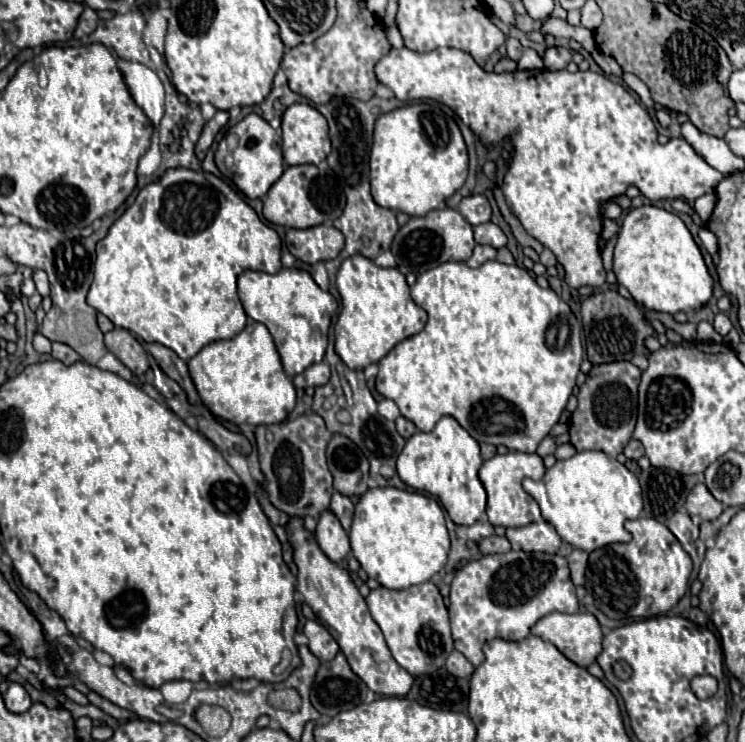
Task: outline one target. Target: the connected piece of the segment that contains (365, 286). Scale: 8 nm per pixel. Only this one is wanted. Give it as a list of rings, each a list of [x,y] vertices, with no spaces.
[[[351,256],[341,264],[341,272],[337,272],[337,290],[341,294],[341,314],[335,324],[335,352],[351,370],[363,370],[379,362],[399,342],[421,332],[427,322],[427,312],[413,302],[405,276],[397,268],[379,268],[365,256]]]

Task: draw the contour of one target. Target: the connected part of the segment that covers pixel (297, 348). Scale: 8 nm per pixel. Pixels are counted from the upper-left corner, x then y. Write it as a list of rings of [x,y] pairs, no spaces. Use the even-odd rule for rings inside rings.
[[[281,268],[277,274],[245,270],[237,278],[237,294],[247,316],[269,328],[287,376],[293,378],[309,368],[309,364],[323,360],[337,300],[329,292],[321,290],[309,272],[297,268]]]

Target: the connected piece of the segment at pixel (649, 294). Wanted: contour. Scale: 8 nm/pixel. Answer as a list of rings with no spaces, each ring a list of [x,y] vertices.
[[[641,206],[625,216],[617,234],[613,272],[635,302],[655,312],[697,312],[713,298],[713,278],[699,246],[683,220],[663,208]]]

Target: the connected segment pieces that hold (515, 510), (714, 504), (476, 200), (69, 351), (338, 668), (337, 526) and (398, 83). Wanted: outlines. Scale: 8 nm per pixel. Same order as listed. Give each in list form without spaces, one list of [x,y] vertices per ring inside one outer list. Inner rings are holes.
[[[509,452],[503,456],[493,456],[485,460],[479,468],[479,480],[487,492],[487,516],[493,526],[525,526],[529,522],[543,522],[539,505],[523,490],[521,480],[533,478],[541,480],[545,474],[545,466],[539,454],[525,454],[525,452]]]
[[[697,484],[689,496],[687,496],[687,502],[685,502],[685,508],[689,512],[689,516],[699,524],[703,520],[715,520],[719,518],[721,510],[723,510],[723,504],[717,502],[711,492],[707,490],[705,484]]]
[[[469,194],[463,198],[459,202],[459,212],[471,226],[491,220],[491,204],[485,194]]]
[[[53,342],[53,352],[51,352],[51,356],[53,356],[55,360],[61,360],[63,364],[73,364],[73,362],[81,360],[79,354],[77,354],[71,346],[61,344],[61,342]]]
[[[339,652],[333,660],[323,662],[317,670],[311,704],[325,718],[337,716],[345,708],[355,708],[365,702],[367,684],[349,668],[345,656]]]
[[[331,510],[321,512],[321,516],[317,520],[315,538],[317,538],[319,546],[321,546],[321,550],[335,562],[341,562],[351,550],[349,536],[347,536],[341,522],[337,520],[337,516]]]
[[[393,48],[375,64],[375,74],[401,102],[431,98],[449,106],[485,144],[495,144],[503,138],[513,140],[515,154],[503,180],[507,206],[519,218],[523,228],[557,256],[565,268],[565,282],[571,288],[599,288],[605,284],[605,268],[597,246],[601,236],[599,208],[605,200],[625,194],[625,190],[635,184],[649,200],[685,198],[693,202],[699,196],[713,192],[725,178],[725,174],[711,168],[683,138],[673,138],[669,144],[661,146],[657,142],[657,128],[647,110],[623,86],[591,70],[575,74],[547,69],[489,74],[473,62],[467,52],[455,48],[437,48],[427,54],[409,48]]]

